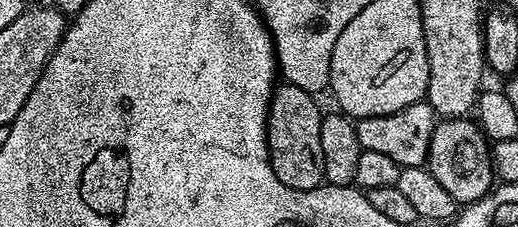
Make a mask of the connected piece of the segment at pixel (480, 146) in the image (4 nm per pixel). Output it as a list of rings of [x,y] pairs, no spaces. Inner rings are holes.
[[[443,119],[436,124],[427,152],[426,168],[453,195],[460,206],[475,204],[486,197],[496,184],[495,162],[491,159],[492,146],[483,135],[482,129],[471,119]]]

